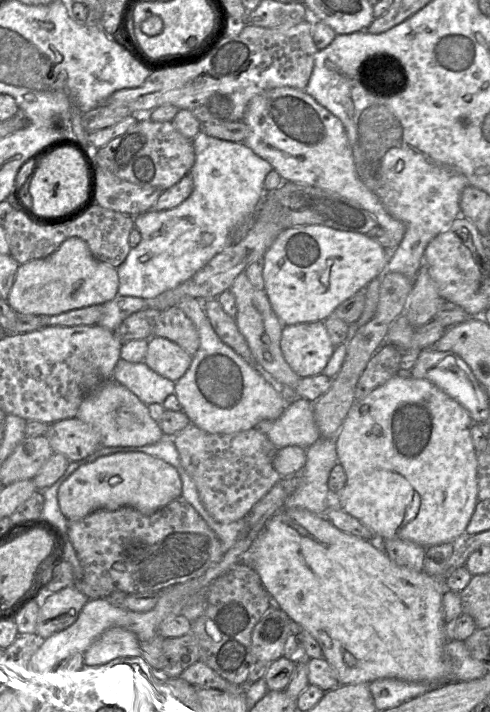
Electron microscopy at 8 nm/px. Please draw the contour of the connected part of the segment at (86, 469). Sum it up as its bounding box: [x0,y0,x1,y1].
[57,453,182,521]

